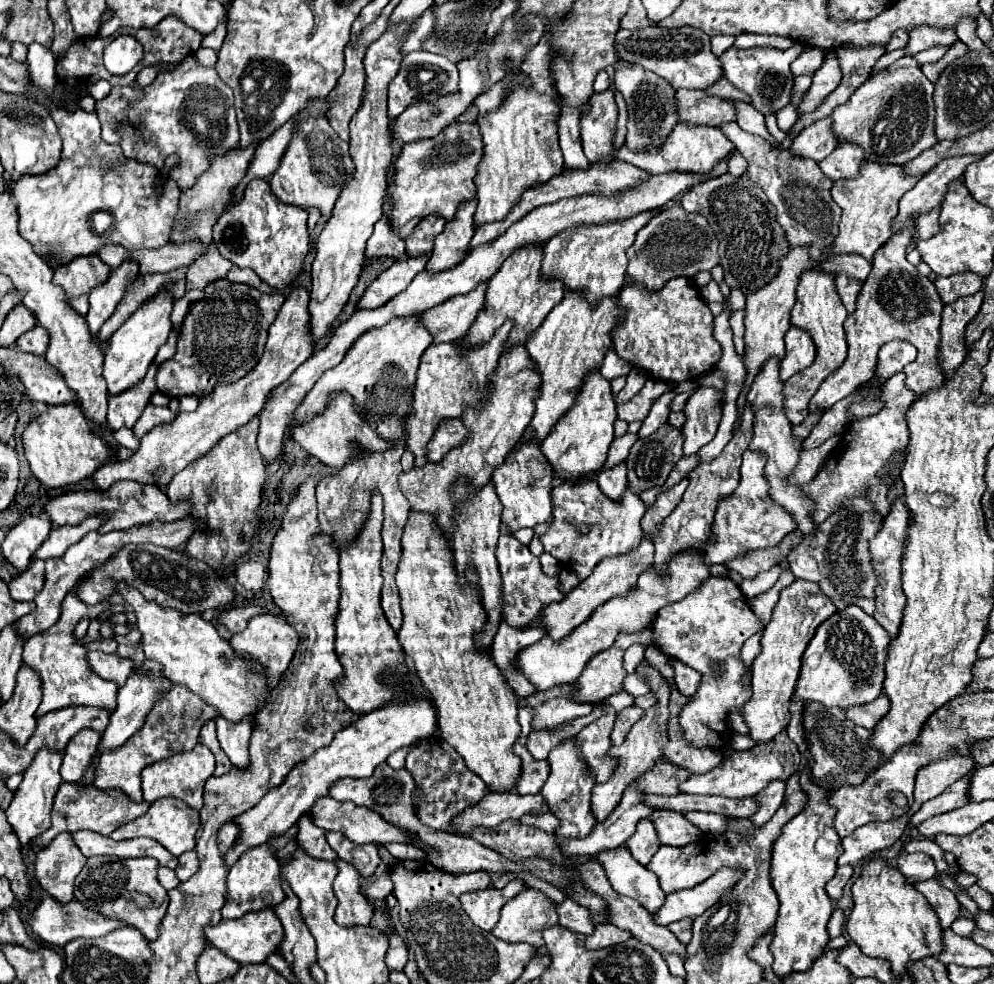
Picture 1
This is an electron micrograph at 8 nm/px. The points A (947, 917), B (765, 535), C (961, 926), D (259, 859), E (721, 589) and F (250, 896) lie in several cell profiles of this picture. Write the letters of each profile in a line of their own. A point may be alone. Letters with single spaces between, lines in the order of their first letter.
A
B
C
D F
E

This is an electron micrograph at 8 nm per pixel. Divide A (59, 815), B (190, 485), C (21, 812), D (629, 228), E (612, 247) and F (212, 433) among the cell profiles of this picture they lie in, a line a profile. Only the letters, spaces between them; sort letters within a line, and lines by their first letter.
A
B
C
D E
F

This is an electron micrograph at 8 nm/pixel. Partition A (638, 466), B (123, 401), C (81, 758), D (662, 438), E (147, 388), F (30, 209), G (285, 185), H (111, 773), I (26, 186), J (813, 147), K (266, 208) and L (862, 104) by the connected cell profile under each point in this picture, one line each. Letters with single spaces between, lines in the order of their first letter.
A D
B E
C
F I
G
H
J
K
L

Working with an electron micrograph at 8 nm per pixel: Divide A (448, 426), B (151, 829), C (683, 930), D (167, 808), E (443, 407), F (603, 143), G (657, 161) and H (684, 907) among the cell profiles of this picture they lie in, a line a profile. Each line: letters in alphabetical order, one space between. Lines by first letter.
A
B D
C
E
F
G
H

